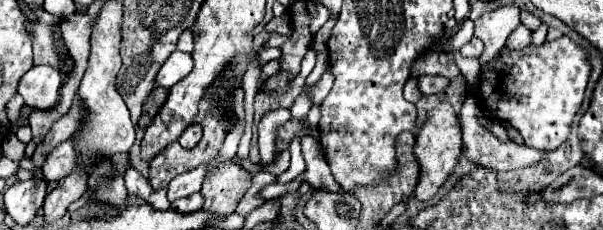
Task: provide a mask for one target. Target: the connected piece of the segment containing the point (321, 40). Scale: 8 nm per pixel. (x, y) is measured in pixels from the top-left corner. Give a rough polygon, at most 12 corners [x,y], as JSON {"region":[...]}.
{"region":[[339,16],[328,19],[315,34],[311,48],[327,50],[331,30]]}

